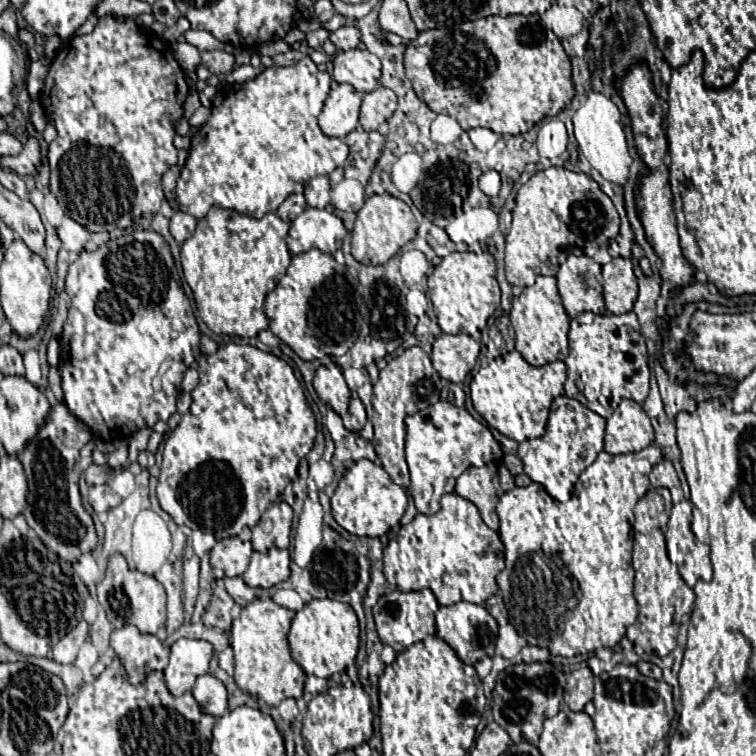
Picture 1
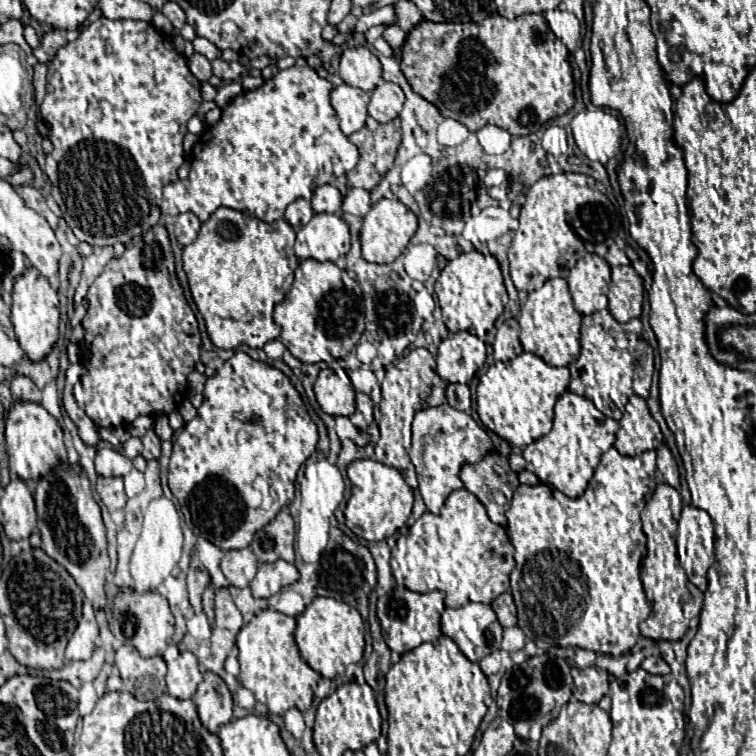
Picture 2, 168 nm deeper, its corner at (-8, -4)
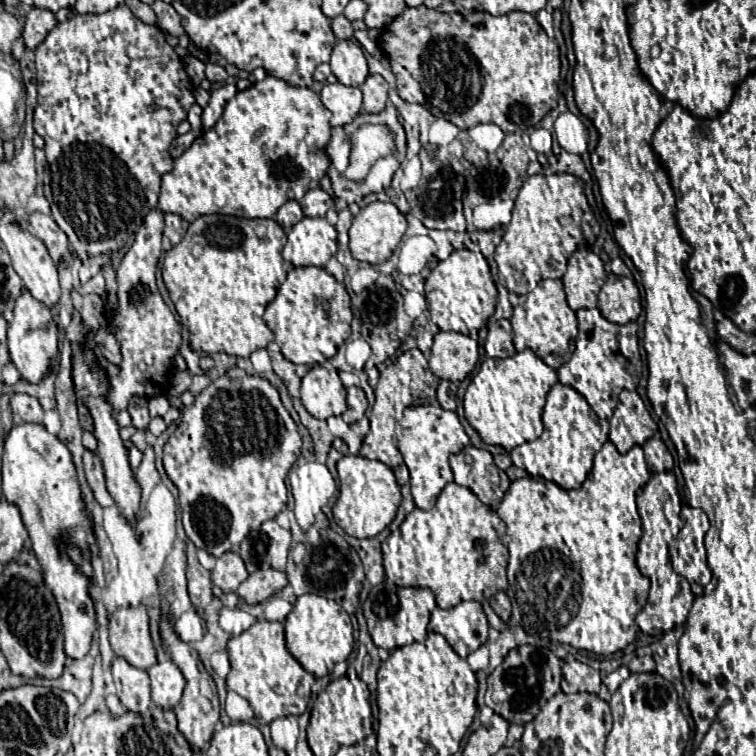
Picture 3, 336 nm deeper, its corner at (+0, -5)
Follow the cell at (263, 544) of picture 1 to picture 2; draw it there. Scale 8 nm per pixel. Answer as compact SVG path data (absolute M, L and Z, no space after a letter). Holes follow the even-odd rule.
M283 508L283 510L275 516L275 520L265 526L265 532L267 532L267 534L273 538L273 542L275 542L275 551L271 549L273 556L267 558L267 562L272 563L279 558L283 558L283 560L287 560L287 562L293 562L293 558L295 558L295 556L293 556L295 522L293 522L293 518L289 516L287 508Z

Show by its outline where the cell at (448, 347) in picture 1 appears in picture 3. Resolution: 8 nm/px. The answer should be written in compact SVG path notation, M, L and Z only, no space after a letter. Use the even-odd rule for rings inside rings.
M439 331L433 339L429 369L439 379L447 379L453 383L463 381L477 365L477 349L477 341L473 341L469 335L461 335L455 331Z

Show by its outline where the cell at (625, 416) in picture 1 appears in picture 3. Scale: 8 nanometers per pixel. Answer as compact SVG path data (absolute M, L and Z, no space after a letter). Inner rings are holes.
M633 391L619 395L619 405L611 417L609 441L619 453L627 453L635 445L643 445L657 431L657 423L651 419L641 397Z

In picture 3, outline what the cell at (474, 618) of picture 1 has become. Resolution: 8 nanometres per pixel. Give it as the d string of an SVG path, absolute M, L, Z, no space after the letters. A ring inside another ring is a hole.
M463 601L451 609L437 607L431 613L429 629L443 635L459 657L467 657L487 643L487 615L481 603Z

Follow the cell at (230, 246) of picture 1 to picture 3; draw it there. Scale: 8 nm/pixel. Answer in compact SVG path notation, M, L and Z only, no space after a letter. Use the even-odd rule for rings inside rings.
M203 215L195 219L179 245L167 251L163 261L163 281L183 323L191 331L191 349L205 353L227 353L249 357L253 351L273 341L273 331L263 321L265 307L275 299L279 285L285 281L291 263L281 257L287 235L275 219L241 219L231 215Z

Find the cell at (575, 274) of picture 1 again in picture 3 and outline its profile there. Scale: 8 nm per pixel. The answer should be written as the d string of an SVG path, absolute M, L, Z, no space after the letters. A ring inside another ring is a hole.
M580 248L573 253L563 277L567 303L573 311L591 309L597 305L599 289L607 278L604 266L601 258L591 253L589 248Z

